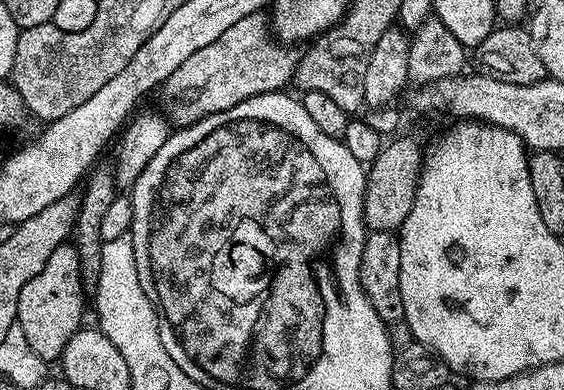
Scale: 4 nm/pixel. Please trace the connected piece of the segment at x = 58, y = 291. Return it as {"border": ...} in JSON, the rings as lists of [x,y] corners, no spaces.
{"border":[[[72,244],[60,245],[51,251],[51,259],[32,279],[19,291],[19,307],[17,308],[17,325],[23,327],[23,336],[31,346],[31,351],[39,355],[46,363],[53,363],[60,358],[67,347],[71,335],[82,328],[81,316],[85,313],[85,296],[87,290],[81,279],[81,256]]]}

